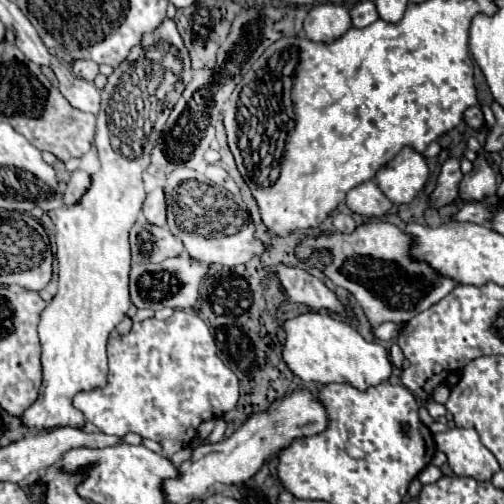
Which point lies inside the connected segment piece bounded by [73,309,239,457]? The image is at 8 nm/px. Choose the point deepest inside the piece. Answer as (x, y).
(165, 378)

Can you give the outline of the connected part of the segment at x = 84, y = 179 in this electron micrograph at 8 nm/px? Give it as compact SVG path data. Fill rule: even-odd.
M73 171L69 175L69 181L67 181L65 191L63 191L65 205L75 205L79 201L79 197L85 193L87 185L89 185L89 173L85 173L85 171Z

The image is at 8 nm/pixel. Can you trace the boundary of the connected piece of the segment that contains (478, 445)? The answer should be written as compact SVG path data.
M453 427L435 435L437 449L447 455L447 463L459 477L489 481L501 467L495 455L479 441L477 431Z

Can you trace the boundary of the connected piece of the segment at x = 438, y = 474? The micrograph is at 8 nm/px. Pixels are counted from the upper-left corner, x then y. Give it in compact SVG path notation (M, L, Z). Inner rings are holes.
M427 465L417 478L421 481L422 485L426 485L435 483L435 481L439 480L442 476L443 473L440 468L434 465Z

